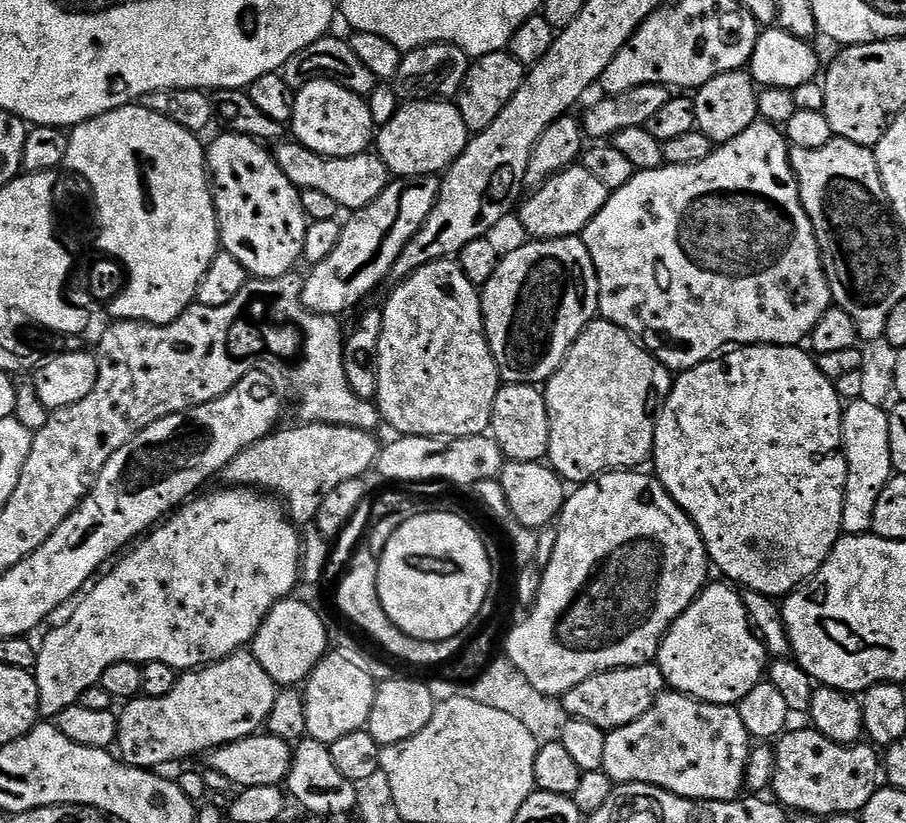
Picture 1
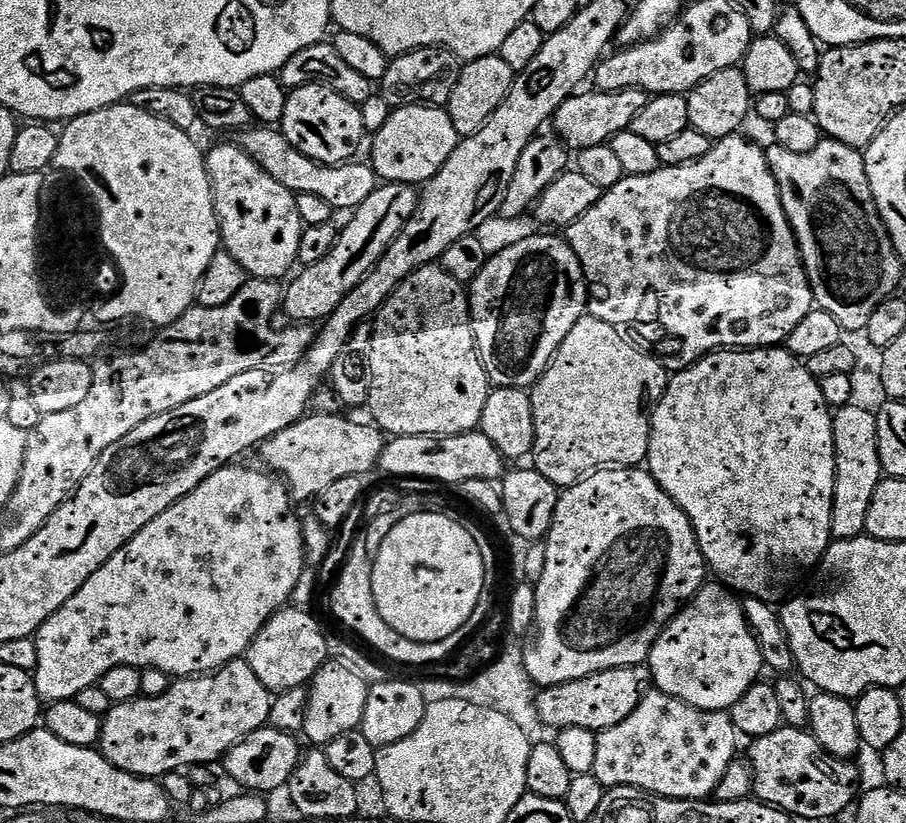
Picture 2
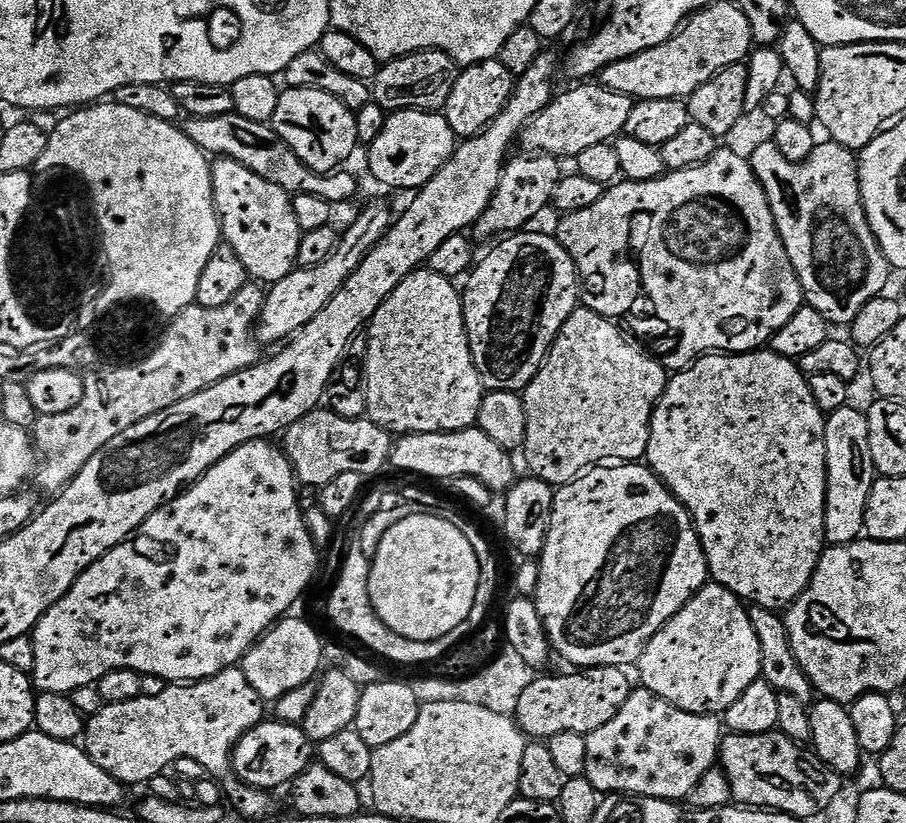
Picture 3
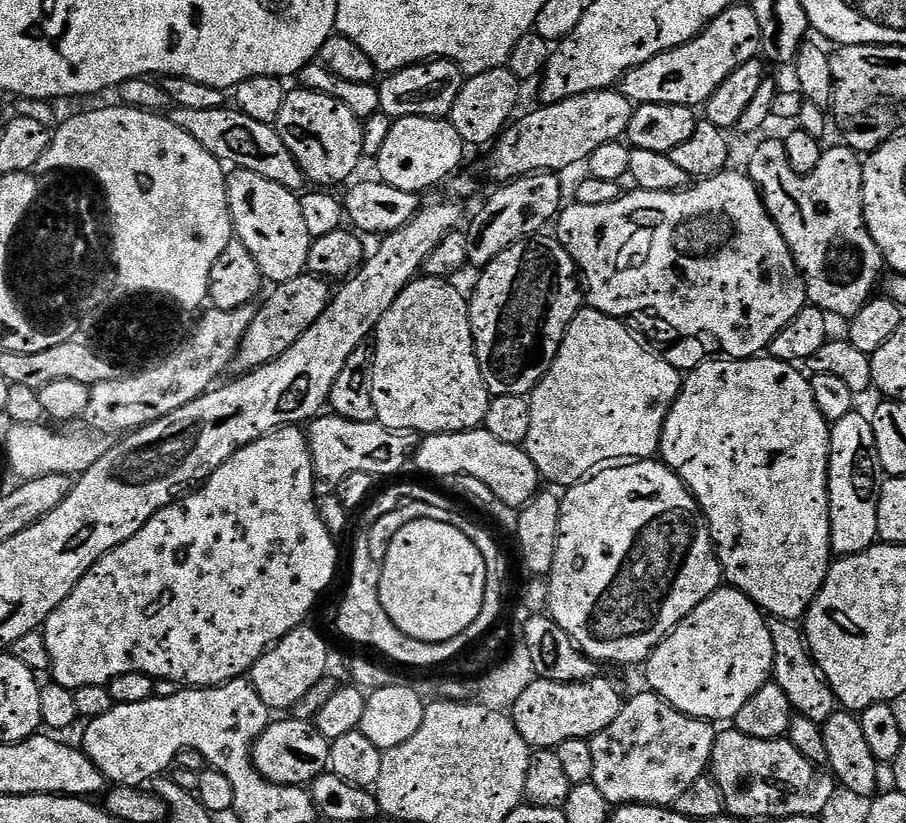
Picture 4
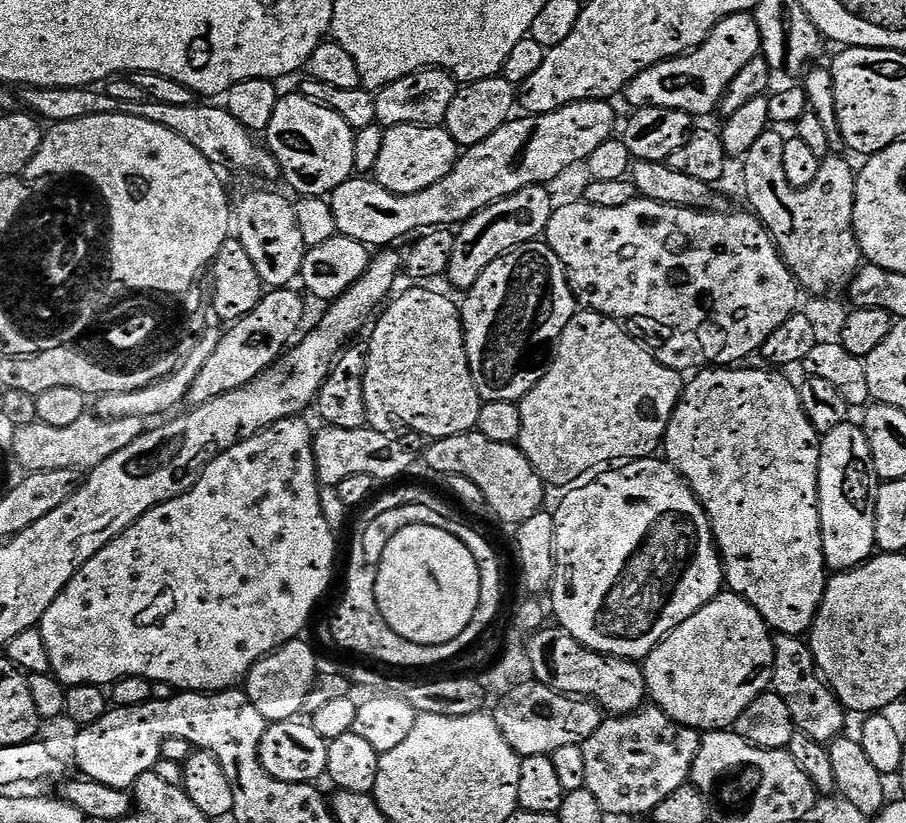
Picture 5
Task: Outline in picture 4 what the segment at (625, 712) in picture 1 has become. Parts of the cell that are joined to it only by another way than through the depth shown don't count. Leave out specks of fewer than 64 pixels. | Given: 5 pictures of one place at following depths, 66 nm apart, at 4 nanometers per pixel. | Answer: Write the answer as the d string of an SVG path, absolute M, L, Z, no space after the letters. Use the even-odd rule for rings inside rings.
M537 678L533 684L526 686L526 690L522 690L518 702L514 702L510 709L510 719L517 734L536 750L555 750L559 744L567 740L588 740L597 736L599 732L606 730L606 726L610 726L610 722L614 722L614 718L618 718L626 703L625 697L620 697L619 690L610 681L600 679L563 684L562 681Z

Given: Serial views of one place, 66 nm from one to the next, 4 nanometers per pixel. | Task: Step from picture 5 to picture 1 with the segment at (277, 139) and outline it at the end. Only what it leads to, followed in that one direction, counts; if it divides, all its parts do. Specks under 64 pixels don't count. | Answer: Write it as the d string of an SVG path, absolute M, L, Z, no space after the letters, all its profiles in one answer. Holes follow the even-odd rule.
M315 80L298 89L292 102L290 132L302 147L334 159L362 155L374 144L374 125L367 99L329 80Z

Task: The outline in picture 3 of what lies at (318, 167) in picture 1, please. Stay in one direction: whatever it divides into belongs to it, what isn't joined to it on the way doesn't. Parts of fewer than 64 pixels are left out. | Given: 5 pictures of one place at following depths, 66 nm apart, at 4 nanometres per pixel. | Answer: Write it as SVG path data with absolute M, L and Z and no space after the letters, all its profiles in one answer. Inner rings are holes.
M233 110L225 115L205 114L198 117L189 117L183 123L182 130L201 149L212 156L239 161L254 170L260 177L266 178L271 184L278 185L290 194L310 193L326 198L333 204L346 202L352 199L357 190L358 182L348 170L338 170L333 174L318 173L306 166L289 143L278 134L269 123L254 122L239 112Z

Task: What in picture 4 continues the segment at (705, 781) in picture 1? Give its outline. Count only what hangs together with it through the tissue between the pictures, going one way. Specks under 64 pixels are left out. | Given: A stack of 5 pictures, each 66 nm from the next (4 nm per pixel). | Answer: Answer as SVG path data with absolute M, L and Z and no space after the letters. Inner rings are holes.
M643 690L597 736L591 737L590 754L594 760L591 784L606 798L610 806L622 804L662 804L670 806L688 790L695 780L705 775L712 758L712 747L718 732L709 721L679 712L651 690Z

